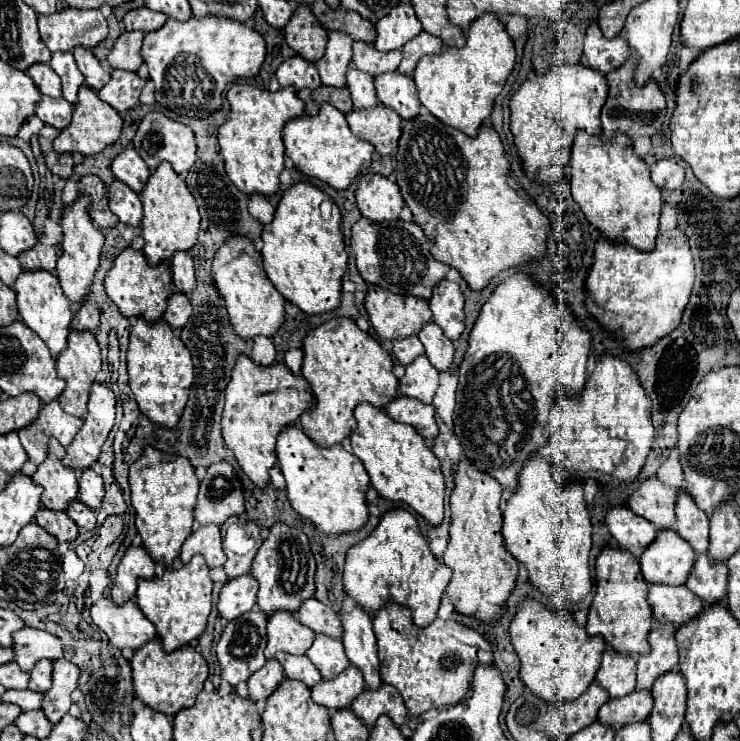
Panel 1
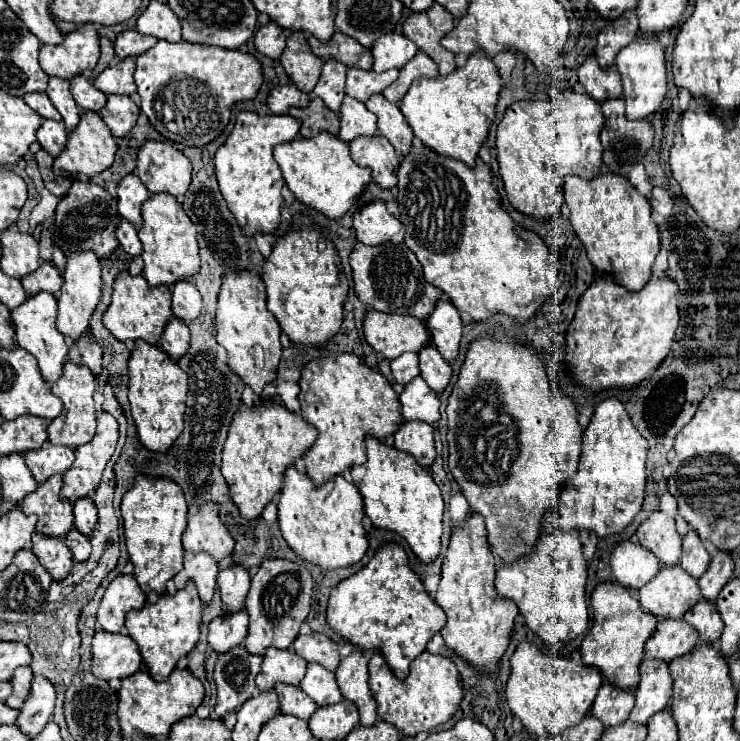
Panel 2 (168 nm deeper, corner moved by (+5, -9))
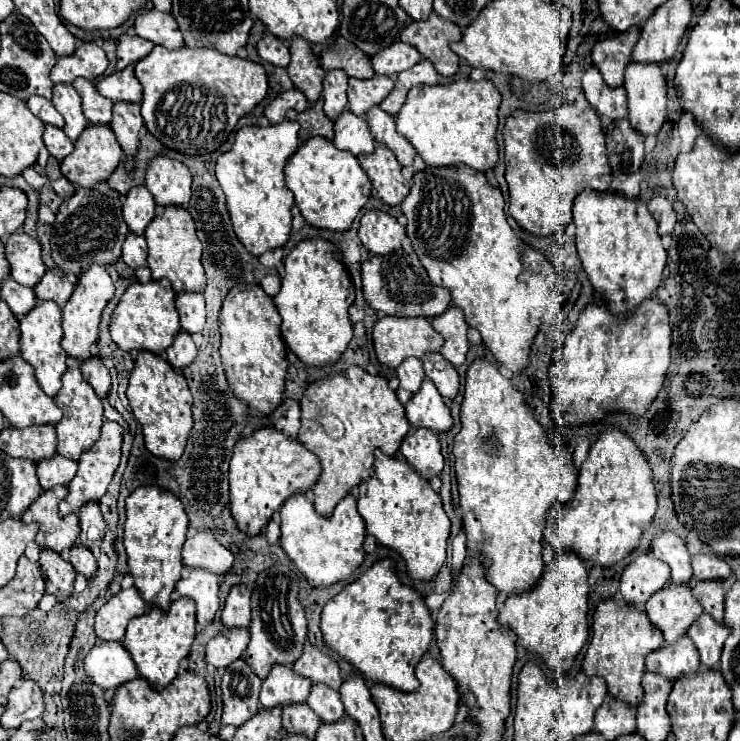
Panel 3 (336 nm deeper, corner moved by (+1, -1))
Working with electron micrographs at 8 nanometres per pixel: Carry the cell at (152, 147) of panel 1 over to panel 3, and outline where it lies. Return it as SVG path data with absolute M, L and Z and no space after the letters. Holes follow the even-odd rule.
M155 156L145 174L145 186L159 206L183 206L191 198L189 168L169 156Z

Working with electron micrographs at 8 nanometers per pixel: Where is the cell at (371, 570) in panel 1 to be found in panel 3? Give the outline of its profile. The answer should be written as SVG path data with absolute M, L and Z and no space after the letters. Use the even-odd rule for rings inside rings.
M383 558L325 604L321 612L321 632L323 640L337 654L345 656L365 678L411 692L419 686L415 664L433 640L433 616L423 594L401 584L395 560Z

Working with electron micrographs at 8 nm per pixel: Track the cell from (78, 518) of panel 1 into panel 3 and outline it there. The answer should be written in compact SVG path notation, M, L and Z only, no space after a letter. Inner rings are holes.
M75 544L71 550L69 550L69 562L73 564L73 568L77 572L81 572L87 580L95 576L97 572L97 560L93 556L93 552L83 546L83 544Z

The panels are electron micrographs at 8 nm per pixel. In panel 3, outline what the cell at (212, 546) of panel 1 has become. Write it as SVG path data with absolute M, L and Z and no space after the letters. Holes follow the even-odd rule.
M191 568L179 582L177 590L181 596L193 598L197 606L197 630L203 630L219 608L219 580L217 574L205 568Z

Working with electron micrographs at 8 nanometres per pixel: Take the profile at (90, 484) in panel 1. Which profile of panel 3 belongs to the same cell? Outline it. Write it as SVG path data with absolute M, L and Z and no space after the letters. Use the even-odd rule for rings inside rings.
M85 502L81 506L79 524L81 524L81 536L79 536L81 544L85 544L87 548L93 548L103 542L105 522L103 522L103 514L99 510L99 502Z

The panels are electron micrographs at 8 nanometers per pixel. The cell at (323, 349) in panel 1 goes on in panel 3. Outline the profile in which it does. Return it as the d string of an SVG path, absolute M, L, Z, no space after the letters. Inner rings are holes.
M349 366L345 372L315 380L307 386L301 398L301 430L297 438L309 446L321 460L321 476L313 484L313 504L319 514L329 516L333 506L351 492L355 484L371 474L373 450L381 448L385 454L393 456L403 438L409 432L409 422L405 418L405 408L399 402L397 394L389 388L383 374L369 374L361 366ZM317 412L333 414L343 422L343 434L333 438L323 424L317 420Z

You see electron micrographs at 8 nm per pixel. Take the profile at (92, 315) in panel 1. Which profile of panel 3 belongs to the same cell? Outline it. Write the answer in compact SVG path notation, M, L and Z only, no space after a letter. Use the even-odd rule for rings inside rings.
M91 356L91 358L83 360L81 372L83 372L85 380L95 388L99 398L105 398L109 388L111 388L111 376L109 376L109 370L103 364L103 360L99 356Z

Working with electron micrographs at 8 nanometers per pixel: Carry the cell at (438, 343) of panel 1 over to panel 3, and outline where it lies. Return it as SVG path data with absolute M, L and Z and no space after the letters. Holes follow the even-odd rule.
M439 352L425 354L425 358L421 358L421 360L423 360L423 366L425 366L427 378L433 380L439 394L447 400L455 398L457 392L459 392L459 374L457 374L455 366L449 364Z

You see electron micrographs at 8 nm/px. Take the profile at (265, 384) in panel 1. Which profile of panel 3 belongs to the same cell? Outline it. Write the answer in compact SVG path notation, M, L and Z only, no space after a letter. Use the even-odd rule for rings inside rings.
M275 426L255 430L251 436L241 436L233 448L229 466L229 496L231 512L239 530L259 534L273 512L291 496L307 492L321 474L319 458L297 438L287 436Z

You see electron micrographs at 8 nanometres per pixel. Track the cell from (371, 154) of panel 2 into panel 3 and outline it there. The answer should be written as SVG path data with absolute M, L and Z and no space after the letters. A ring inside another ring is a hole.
M377 144L371 154L361 154L359 164L369 174L373 192L387 204L399 204L409 194L409 180L403 178L403 166L391 148Z

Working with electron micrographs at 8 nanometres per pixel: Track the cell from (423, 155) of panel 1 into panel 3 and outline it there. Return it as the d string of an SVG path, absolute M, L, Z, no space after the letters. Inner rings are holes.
M465 164L443 168L427 166L417 172L411 182L411 190L401 210L407 216L407 236L431 282L451 290L453 304L465 312L467 324L481 332L485 346L505 368L511 372L523 370L529 362L529 346L539 330L541 316L555 292L557 274L553 264L543 254L527 258L527 248L521 246L521 240L505 218L505 198L499 188L489 184L485 172L471 170Z

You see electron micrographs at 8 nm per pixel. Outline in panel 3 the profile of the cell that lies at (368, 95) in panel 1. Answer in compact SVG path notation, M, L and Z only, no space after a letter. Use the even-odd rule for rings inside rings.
M345 110L335 120L335 138L333 144L337 144L339 150L349 150L355 156L373 152L375 140L371 136L369 124L353 114L351 110Z

